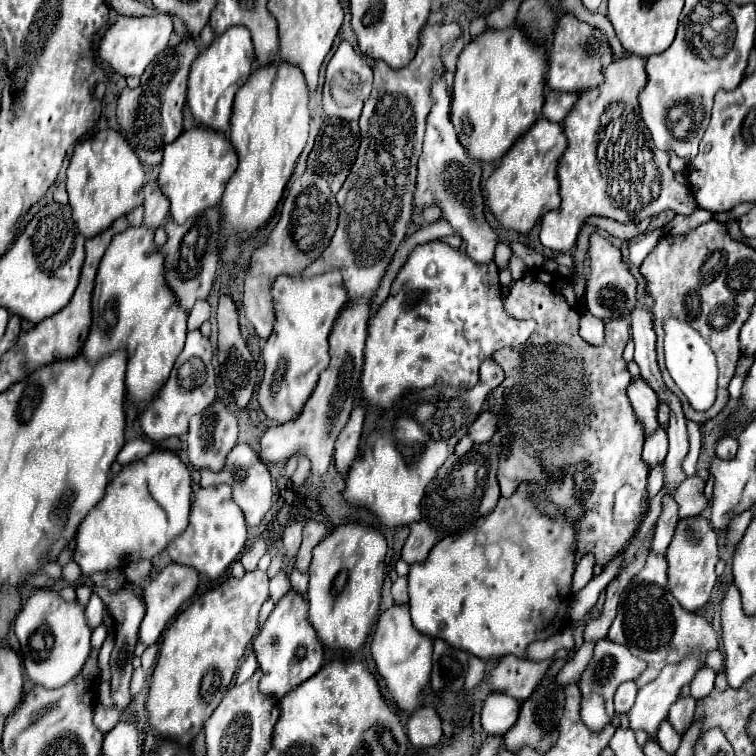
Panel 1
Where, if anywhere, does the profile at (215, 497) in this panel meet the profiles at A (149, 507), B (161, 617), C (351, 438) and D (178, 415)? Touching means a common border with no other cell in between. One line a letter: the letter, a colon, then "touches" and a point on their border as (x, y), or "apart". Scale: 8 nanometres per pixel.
A: touches (186, 526)
B: touches (186, 565)
C: apart
D: apart

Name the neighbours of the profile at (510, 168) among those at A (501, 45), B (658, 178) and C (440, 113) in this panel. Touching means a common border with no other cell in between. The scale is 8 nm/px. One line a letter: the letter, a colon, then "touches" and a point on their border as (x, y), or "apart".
A: touches (518, 139)
B: touches (557, 175)
C: touches (484, 198)

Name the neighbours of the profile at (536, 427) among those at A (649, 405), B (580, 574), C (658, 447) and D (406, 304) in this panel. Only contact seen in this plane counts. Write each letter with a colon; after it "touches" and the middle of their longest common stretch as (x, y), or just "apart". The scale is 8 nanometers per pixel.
A: touches (633, 408)
B: touches (589, 553)
C: touches (642, 452)
D: touches (517, 318)

